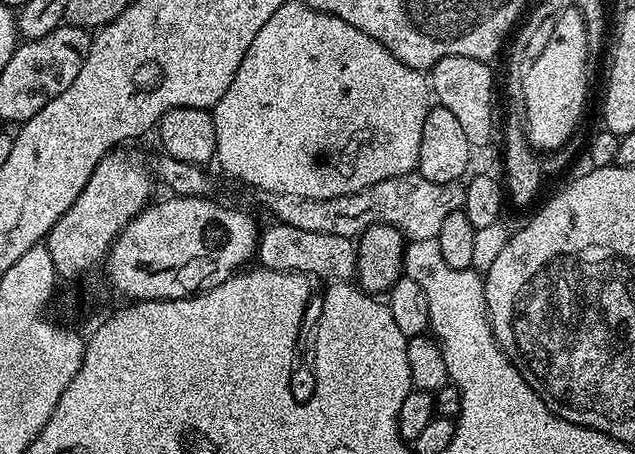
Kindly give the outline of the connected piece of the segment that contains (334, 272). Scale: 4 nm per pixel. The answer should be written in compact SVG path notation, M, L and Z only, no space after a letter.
M271 223L257 237L257 261L264 269L302 273L308 278L328 277L331 283L347 283L355 277L357 245L352 238L341 235L325 235L321 231L301 231L301 227L289 227Z

